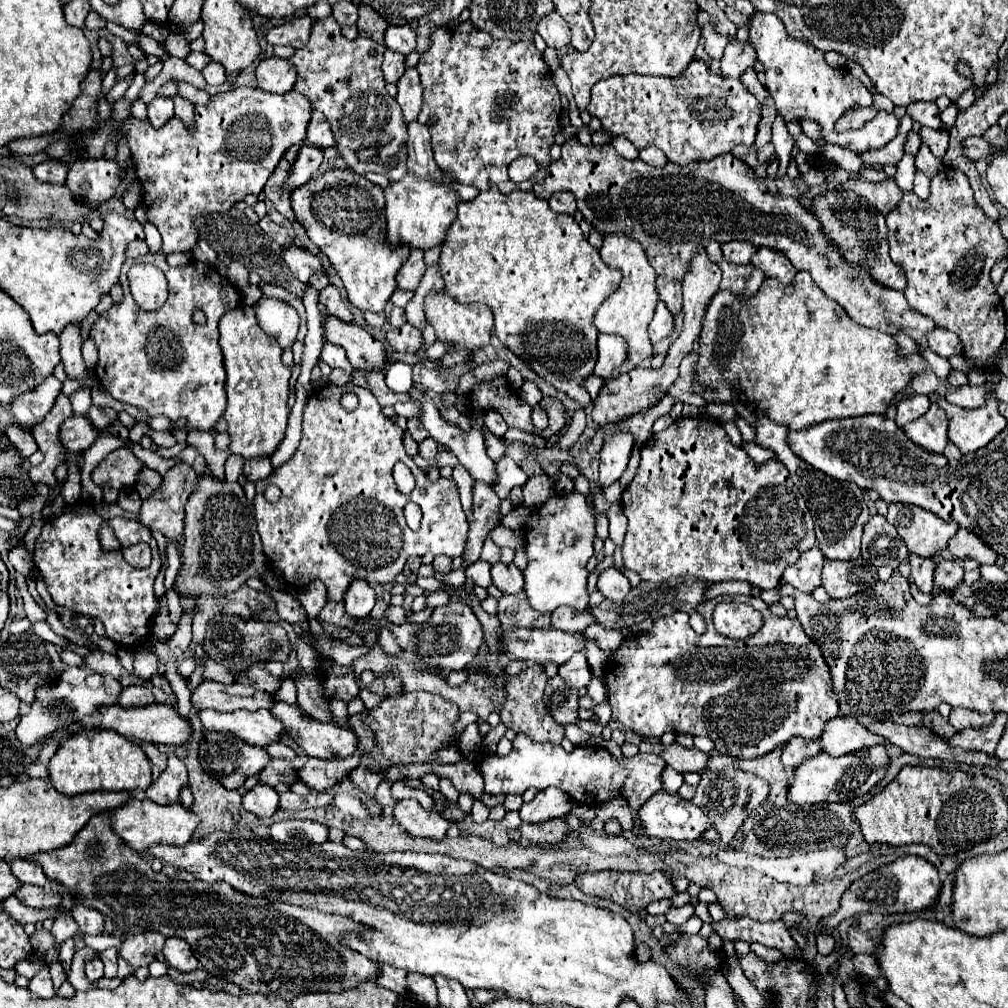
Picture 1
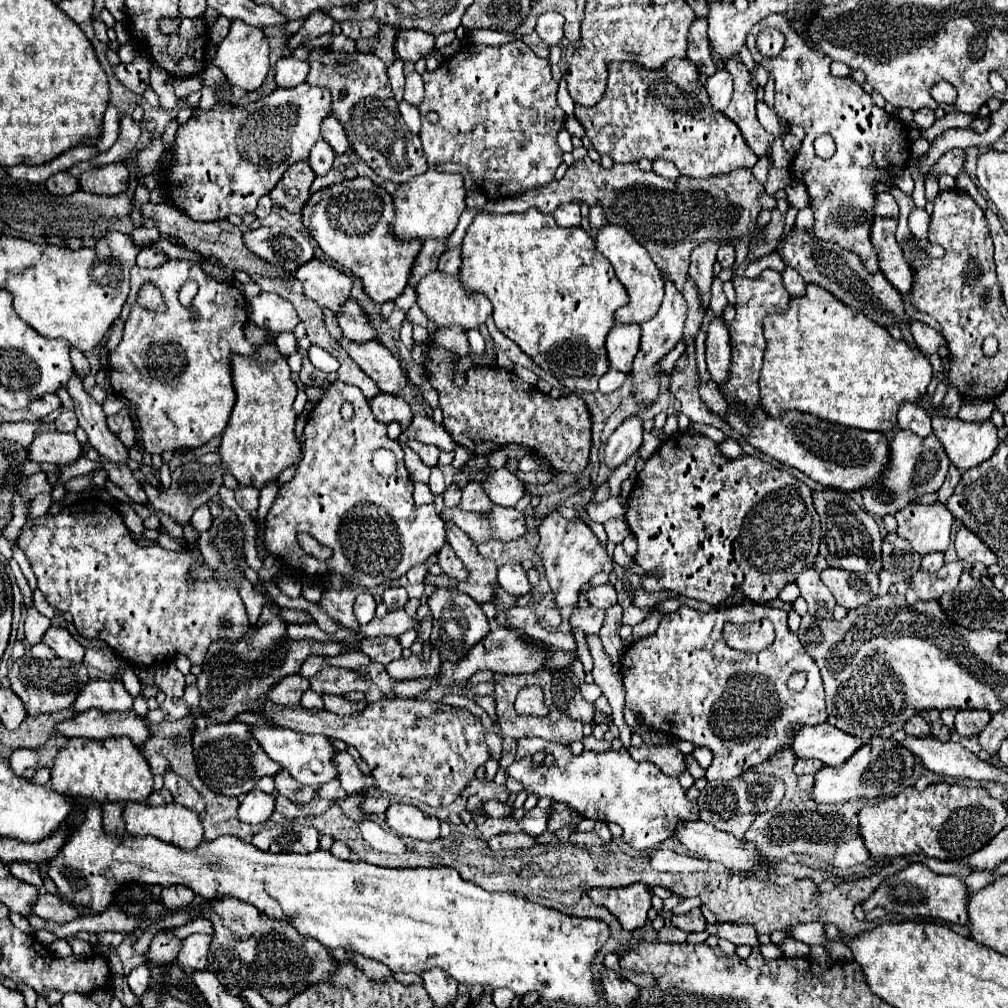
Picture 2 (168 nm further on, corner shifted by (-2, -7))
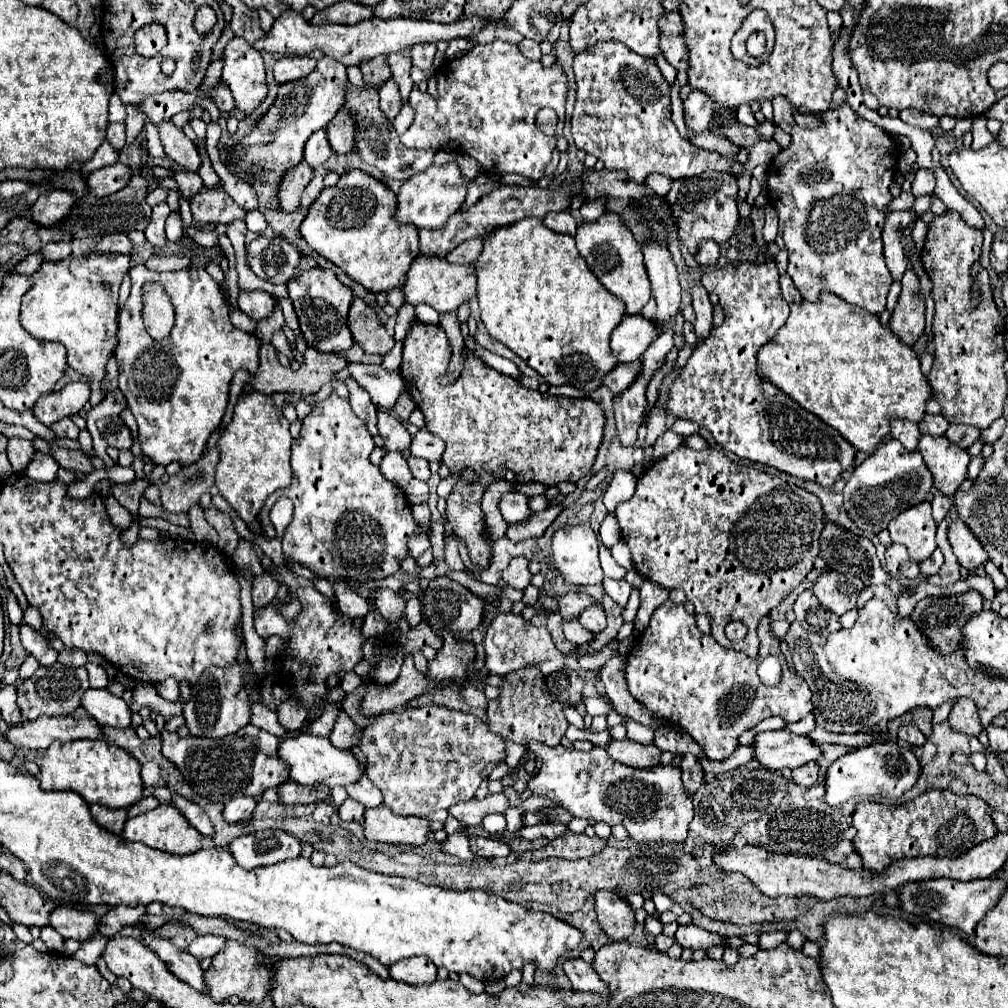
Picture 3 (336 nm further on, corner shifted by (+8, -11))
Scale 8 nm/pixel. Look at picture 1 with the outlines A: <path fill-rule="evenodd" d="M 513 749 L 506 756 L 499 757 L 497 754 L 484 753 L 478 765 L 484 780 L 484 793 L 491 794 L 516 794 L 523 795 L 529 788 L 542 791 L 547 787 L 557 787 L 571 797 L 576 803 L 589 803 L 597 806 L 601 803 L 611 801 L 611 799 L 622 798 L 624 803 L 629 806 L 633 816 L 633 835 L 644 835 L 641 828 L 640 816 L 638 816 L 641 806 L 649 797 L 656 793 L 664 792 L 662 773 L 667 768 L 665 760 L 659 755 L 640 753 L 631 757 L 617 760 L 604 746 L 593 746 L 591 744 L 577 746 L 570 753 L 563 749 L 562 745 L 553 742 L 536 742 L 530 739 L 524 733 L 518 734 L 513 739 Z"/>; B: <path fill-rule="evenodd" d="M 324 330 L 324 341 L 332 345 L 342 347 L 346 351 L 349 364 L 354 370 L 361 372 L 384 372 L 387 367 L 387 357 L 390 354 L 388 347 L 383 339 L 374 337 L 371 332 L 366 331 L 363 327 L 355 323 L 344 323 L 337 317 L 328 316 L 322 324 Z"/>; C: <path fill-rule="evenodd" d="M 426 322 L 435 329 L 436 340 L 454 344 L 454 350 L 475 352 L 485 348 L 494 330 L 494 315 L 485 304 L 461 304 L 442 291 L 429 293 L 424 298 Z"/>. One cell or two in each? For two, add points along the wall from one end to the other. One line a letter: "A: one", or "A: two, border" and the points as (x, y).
A: one
B: one
C: one

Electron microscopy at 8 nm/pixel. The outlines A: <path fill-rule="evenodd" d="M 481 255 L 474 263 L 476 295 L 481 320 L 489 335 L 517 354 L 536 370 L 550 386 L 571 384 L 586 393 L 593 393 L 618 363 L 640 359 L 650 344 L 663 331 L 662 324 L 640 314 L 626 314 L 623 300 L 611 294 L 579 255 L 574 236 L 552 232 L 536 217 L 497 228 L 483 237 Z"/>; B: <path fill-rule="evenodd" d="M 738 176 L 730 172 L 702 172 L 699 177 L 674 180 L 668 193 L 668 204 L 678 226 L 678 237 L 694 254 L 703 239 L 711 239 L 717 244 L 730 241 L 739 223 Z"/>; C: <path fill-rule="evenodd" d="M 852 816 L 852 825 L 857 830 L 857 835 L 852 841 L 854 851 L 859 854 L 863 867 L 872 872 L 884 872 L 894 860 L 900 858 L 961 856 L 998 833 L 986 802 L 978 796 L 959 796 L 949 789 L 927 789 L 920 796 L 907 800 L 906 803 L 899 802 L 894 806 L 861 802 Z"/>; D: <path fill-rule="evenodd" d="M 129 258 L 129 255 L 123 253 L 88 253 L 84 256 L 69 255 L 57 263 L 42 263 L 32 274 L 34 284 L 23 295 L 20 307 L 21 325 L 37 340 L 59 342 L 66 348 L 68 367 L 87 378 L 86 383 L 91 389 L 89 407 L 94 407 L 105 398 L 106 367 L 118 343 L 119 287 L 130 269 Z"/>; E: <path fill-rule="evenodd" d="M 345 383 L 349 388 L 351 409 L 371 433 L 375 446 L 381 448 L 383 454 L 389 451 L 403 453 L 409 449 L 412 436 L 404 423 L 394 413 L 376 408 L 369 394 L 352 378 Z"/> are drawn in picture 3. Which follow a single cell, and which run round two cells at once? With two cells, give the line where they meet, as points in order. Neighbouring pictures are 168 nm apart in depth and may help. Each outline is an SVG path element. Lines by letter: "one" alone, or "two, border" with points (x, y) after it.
A: two, border (625, 313), (609, 338), (610, 350), (619, 362)
B: one
C: one
D: one
E: two, border (378, 409), (376, 428), (382, 442), (389, 450)

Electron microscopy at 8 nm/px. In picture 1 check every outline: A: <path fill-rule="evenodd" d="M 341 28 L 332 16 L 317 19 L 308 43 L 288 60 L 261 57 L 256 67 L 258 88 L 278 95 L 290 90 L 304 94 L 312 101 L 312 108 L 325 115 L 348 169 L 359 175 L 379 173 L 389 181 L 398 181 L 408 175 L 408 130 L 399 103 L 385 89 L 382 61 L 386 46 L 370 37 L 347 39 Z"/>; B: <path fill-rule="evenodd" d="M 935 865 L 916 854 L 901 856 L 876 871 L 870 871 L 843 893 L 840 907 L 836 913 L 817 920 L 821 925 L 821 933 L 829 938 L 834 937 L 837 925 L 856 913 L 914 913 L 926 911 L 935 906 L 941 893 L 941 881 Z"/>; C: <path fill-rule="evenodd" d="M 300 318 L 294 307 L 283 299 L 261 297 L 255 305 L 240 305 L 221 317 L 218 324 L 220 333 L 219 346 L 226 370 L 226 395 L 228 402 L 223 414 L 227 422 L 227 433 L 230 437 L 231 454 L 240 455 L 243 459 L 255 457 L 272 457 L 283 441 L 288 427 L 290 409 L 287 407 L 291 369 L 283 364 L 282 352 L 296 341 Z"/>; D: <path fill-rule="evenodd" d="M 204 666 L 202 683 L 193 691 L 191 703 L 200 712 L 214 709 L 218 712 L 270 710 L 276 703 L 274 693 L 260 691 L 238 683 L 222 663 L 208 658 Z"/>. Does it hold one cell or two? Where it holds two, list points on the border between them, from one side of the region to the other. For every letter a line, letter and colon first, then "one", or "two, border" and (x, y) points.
A: two, border (288, 59), (296, 71), (296, 81), (292, 87), (293, 89)
B: one
C: two, border (253, 306), (256, 323), (272, 336), (283, 349)
D: two, border (236, 680), (229, 684), (209, 679), (202, 681)

